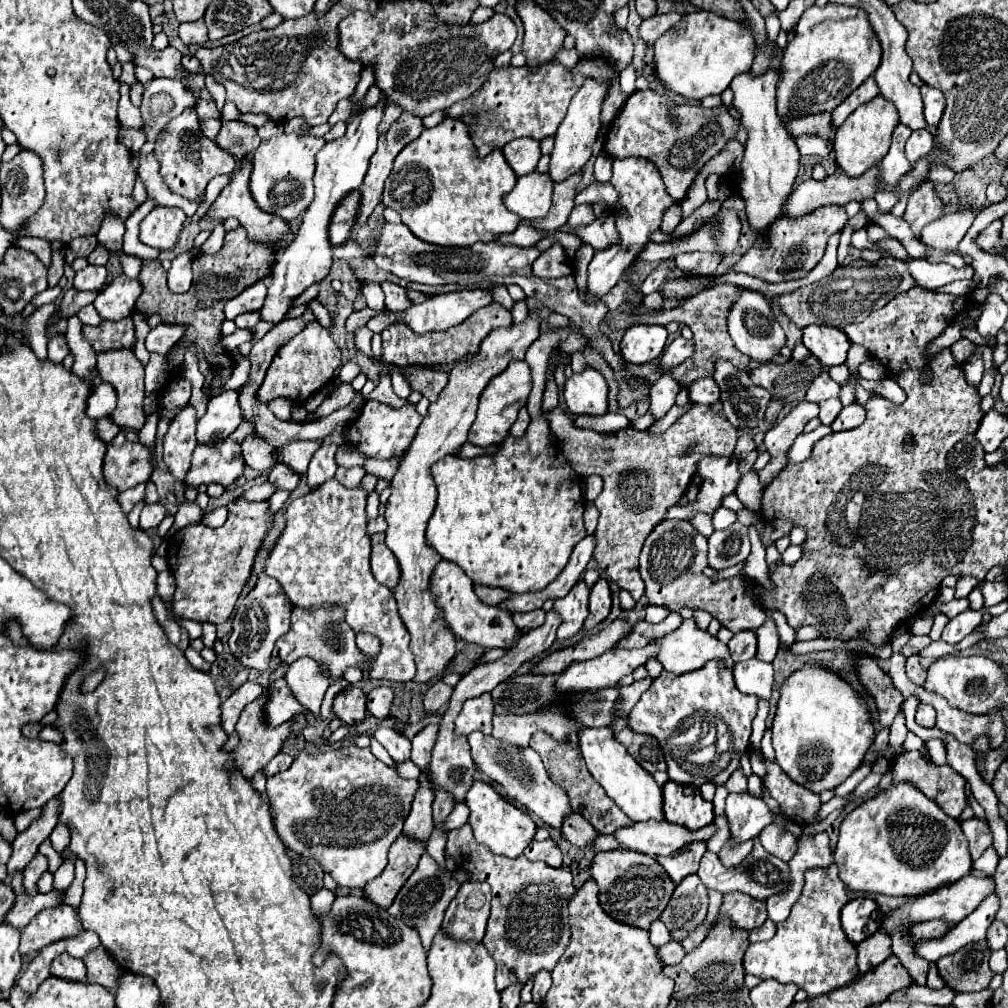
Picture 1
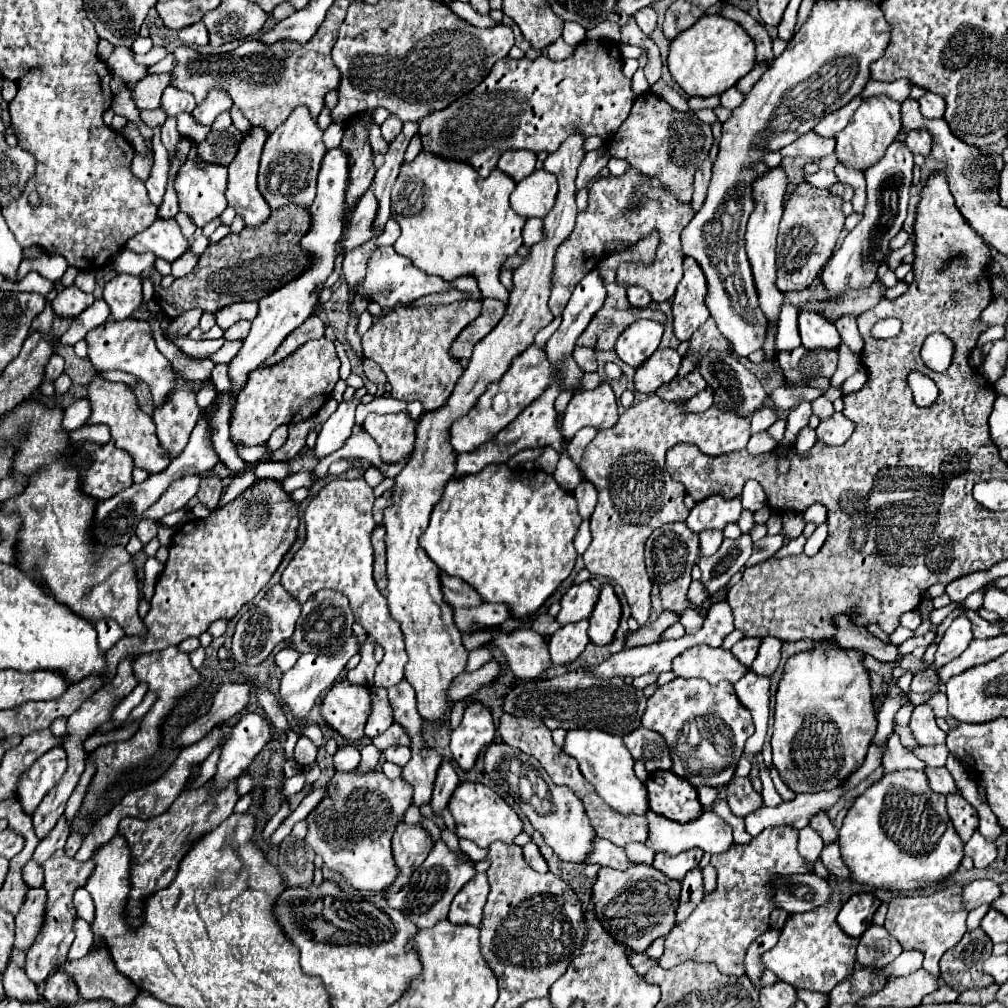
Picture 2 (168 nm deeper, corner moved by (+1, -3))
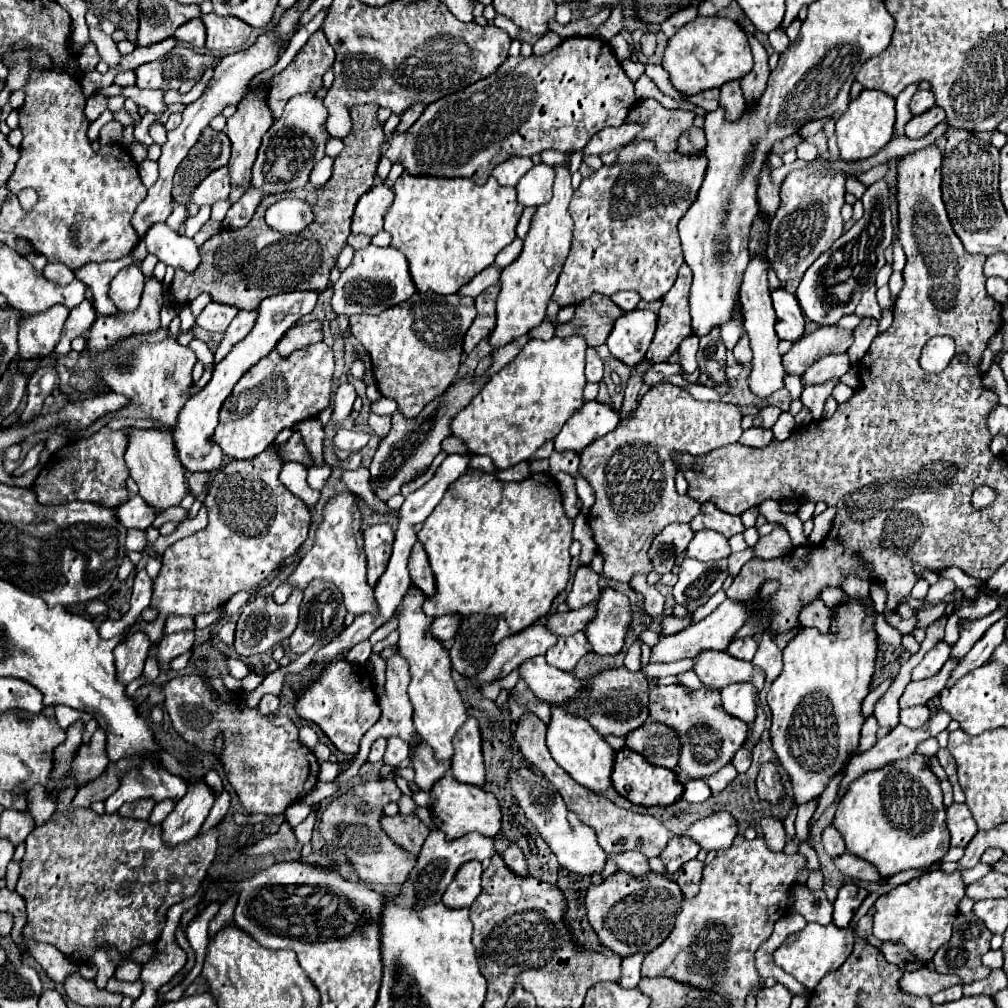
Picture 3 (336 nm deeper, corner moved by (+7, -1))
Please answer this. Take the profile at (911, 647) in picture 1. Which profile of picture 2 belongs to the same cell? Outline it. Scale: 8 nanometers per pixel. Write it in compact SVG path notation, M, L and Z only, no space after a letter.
M836 616L834 618L838 632L834 636L834 640L842 646L842 648L854 648L860 652L866 652L882 662L894 662L898 658L902 658L902 654L898 652L898 646L894 644L884 644L880 638L876 638L872 632L868 632L862 626L856 626L848 616Z

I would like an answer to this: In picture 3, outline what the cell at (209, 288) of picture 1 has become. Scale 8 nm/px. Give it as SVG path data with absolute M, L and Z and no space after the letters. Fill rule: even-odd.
M364 104L348 108L352 118L352 132L344 138L344 150L335 158L332 178L328 184L316 188L310 182L304 188L296 188L288 194L270 194L258 206L254 218L248 226L230 230L224 228L220 234L214 234L200 246L202 262L194 274L186 274L176 270L172 282L172 294L176 304L188 304L198 294L206 292L216 302L234 306L238 310L256 310L260 300L288 292L288 290L314 290L324 292L330 282L330 268L336 264L338 252L346 246L346 238L350 236L350 222L354 214L354 206L364 192L374 186L374 176L378 168L378 160L382 156L382 144L386 134L382 124L376 118L378 106ZM284 196L304 198L316 210L316 220L300 234L280 234L266 226L264 212L270 204Z

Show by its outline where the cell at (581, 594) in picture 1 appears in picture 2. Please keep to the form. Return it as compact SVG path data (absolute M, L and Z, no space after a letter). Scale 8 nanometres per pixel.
M582 620L582 622L566 624L562 630L554 632L548 642L552 662L554 664L572 662L584 650L584 646L590 642L586 630L588 630L588 620Z

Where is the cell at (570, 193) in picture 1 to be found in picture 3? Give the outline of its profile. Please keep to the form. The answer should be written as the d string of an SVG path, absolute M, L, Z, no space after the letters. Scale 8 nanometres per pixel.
M622 124L618 128L604 128L592 140L584 146L584 154L604 154L610 150L620 150L624 144L636 138L636 132L640 132L640 124Z

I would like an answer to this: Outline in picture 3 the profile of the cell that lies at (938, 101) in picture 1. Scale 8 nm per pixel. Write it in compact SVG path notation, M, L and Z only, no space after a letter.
M918 90L918 92L912 96L910 104L908 104L908 108L910 108L910 112L912 112L914 116L926 112L926 110L932 108L932 106L934 106L934 96L932 96L930 90Z

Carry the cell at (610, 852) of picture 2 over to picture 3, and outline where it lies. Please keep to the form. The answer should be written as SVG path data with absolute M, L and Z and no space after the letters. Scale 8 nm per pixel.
M624 852L624 854L618 854L618 856L610 856L608 860L616 862L622 872L628 872L628 874L632 874L636 878L646 876L650 872L648 858L644 854L640 854L640 852Z

